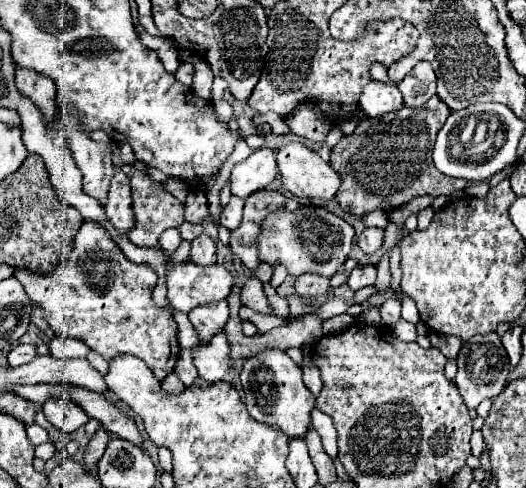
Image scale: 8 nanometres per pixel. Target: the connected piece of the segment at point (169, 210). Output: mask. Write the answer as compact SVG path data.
M121 166L121 170L129 176L131 180L131 190L133 190L133 210L135 210L135 218L137 218L137 226L129 232L129 240L135 246L149 246L153 248L161 236L161 232L165 232L167 228L177 228L183 224L183 204L165 190L163 184L151 180L147 174L143 174L141 170L137 170L135 166Z

